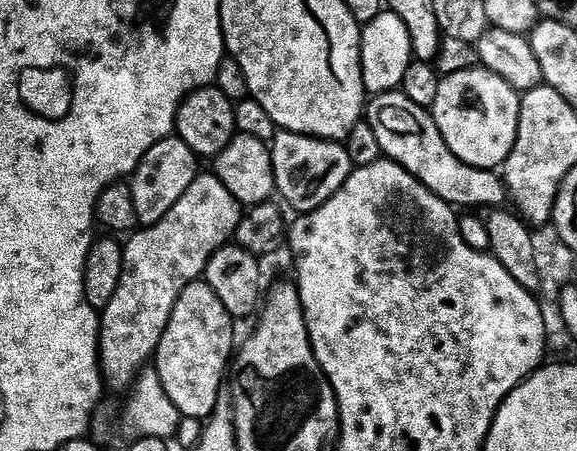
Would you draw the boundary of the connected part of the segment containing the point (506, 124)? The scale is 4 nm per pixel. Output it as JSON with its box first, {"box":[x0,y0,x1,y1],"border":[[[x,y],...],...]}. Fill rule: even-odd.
{"box":[431,66,519,170],"border":[[[480,66],[444,73],[431,111],[443,142],[447,142],[455,158],[476,168],[497,170],[504,165],[517,133],[519,94],[499,74]]]}

